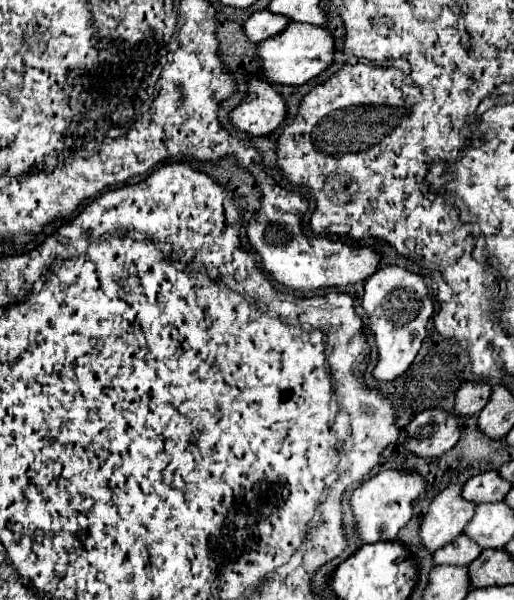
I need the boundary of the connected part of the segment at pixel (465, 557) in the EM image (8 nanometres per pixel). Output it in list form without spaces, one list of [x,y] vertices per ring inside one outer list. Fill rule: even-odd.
[[[460,534],[460,536],[456,536],[454,542],[450,542],[444,548],[434,552],[434,562],[436,564],[468,566],[470,562],[474,562],[480,556],[480,552],[482,552],[482,548],[474,540]]]

